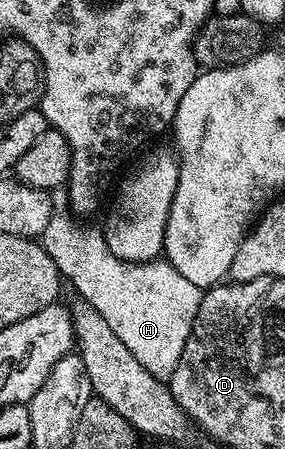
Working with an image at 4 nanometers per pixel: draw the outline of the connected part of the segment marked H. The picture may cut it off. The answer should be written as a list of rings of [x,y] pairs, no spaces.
[[[59,213],[52,214],[49,225],[45,225],[41,242],[43,247],[53,257],[60,276],[75,286],[80,300],[89,304],[105,321],[109,321],[109,329],[117,333],[117,337],[125,343],[137,361],[153,373],[153,377],[170,380],[173,369],[177,369],[177,361],[185,349],[185,341],[189,341],[189,333],[193,329],[193,321],[197,317],[197,309],[203,300],[203,291],[197,285],[181,277],[177,269],[168,263],[166,258],[150,259],[147,263],[130,263],[117,257],[109,249],[107,236],[102,230],[95,227],[82,227],[74,218],[66,219]]]

